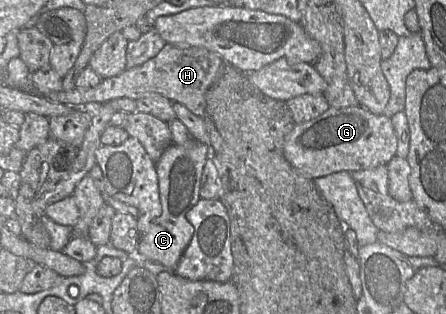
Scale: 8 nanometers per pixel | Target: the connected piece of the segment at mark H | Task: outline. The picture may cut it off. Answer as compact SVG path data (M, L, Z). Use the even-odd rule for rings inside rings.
M166 43L161 51L144 64L125 69L121 74L102 79L93 88L78 88L70 91L59 91L47 94L49 100L71 104L75 108L91 108L113 99L128 97L139 99L145 96L160 94L172 102L183 104L195 115L205 117L206 99L208 89L217 81L226 62L217 53L204 47L180 47Z

